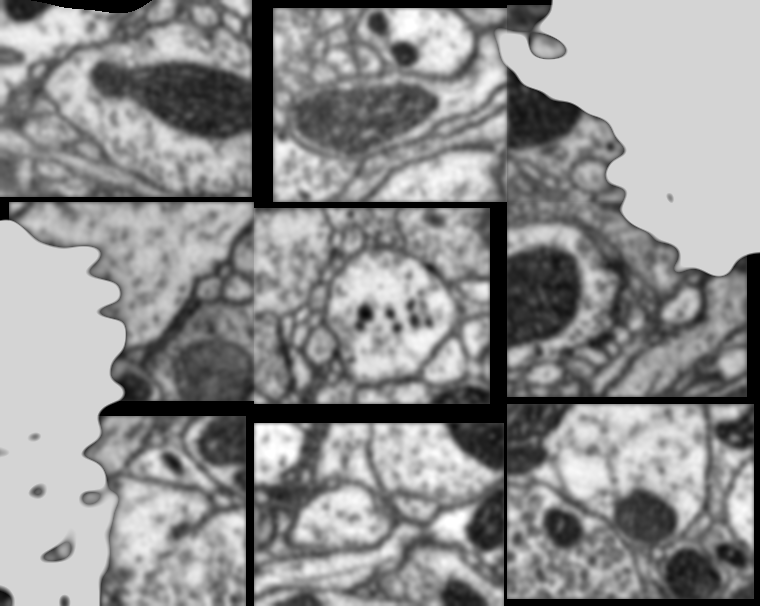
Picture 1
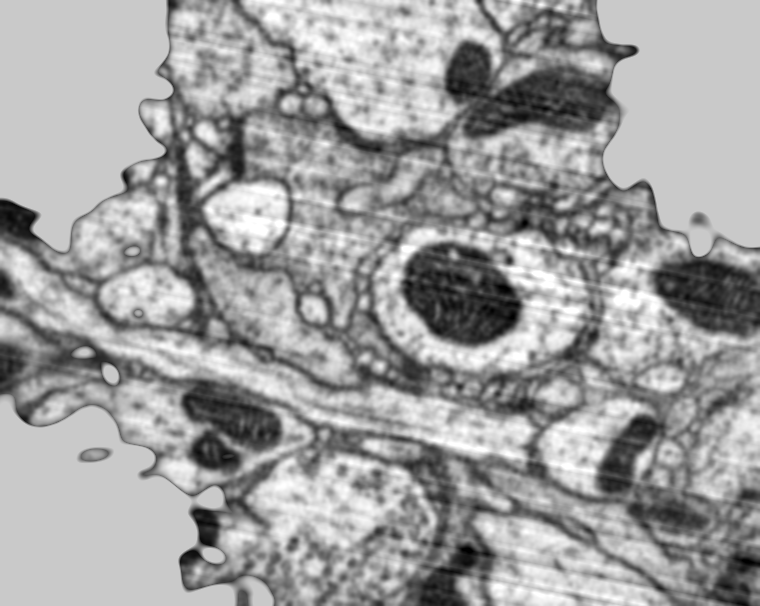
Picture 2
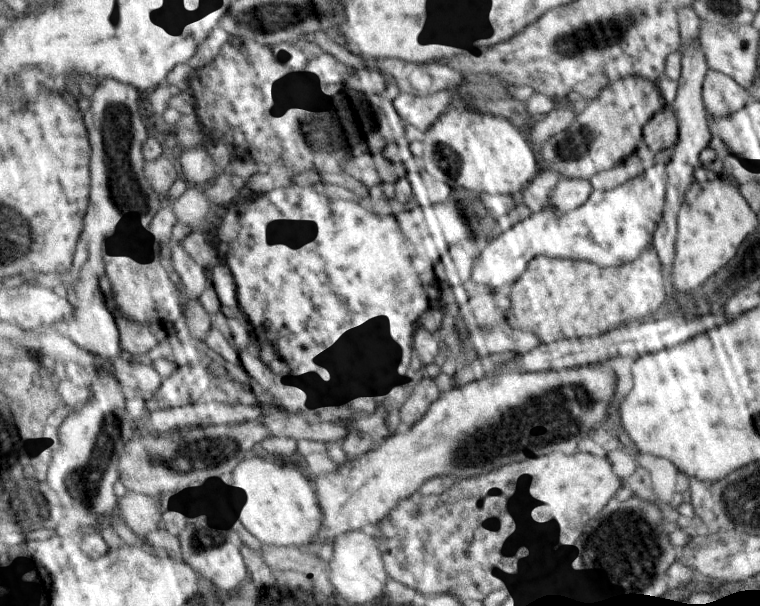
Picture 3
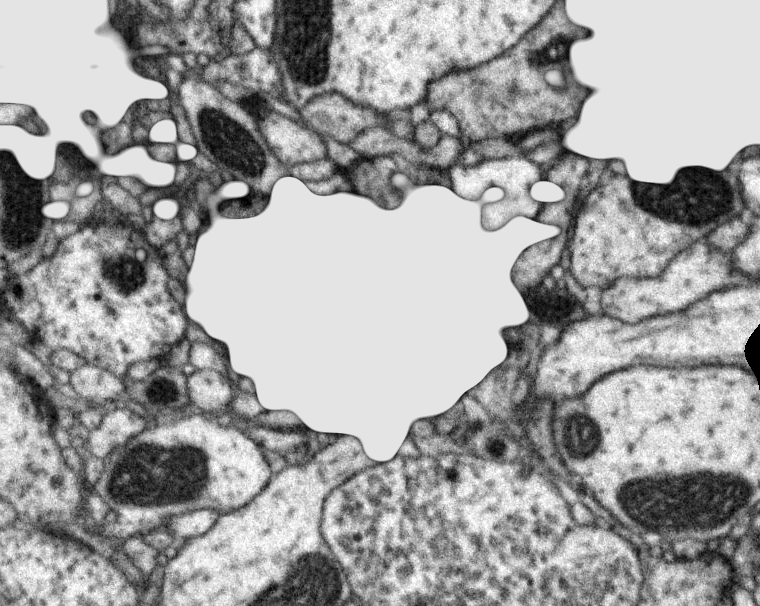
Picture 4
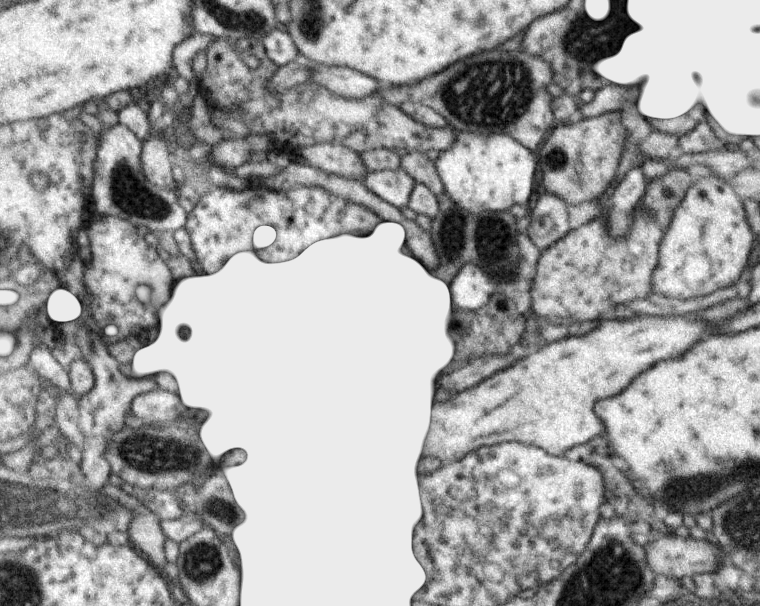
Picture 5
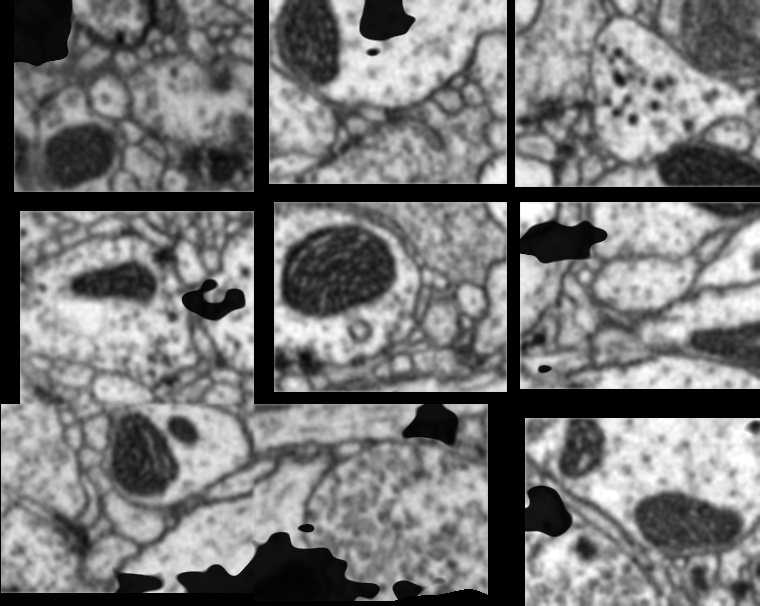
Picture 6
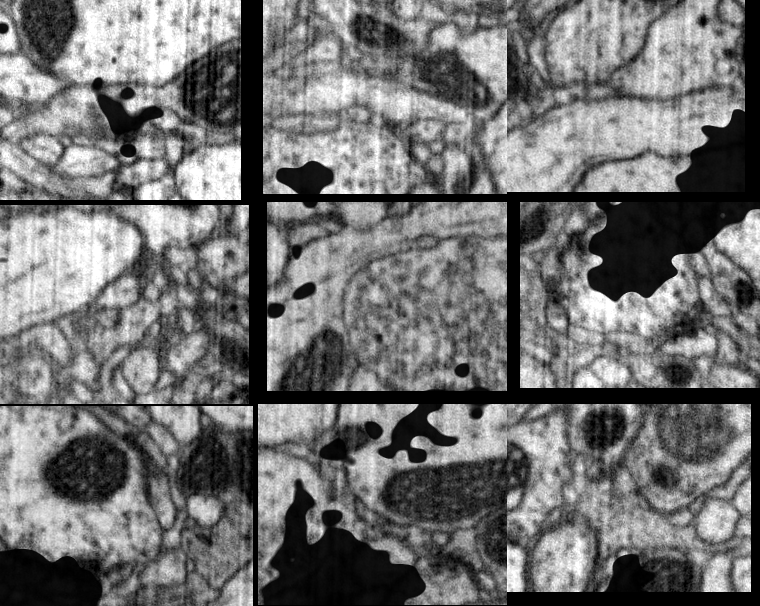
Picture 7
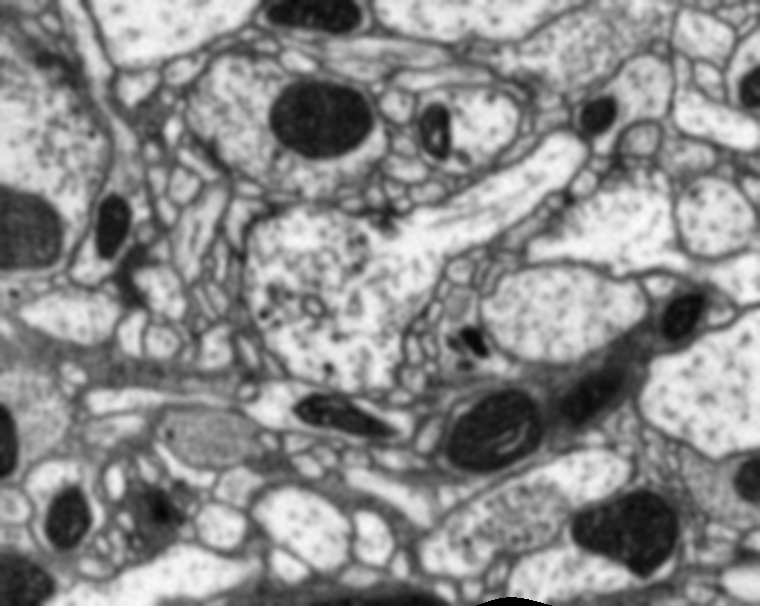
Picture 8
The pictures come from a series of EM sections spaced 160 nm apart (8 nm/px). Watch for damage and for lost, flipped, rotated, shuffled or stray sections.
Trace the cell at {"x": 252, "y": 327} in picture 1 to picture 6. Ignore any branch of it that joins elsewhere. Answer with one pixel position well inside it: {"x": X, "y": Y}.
{"x": 456, "y": 235}

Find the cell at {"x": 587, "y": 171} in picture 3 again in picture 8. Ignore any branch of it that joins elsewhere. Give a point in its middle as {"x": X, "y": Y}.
{"x": 642, "y": 92}

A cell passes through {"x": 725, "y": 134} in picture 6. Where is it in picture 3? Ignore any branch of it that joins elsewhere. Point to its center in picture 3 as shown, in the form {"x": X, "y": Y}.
{"x": 721, "y": 96}

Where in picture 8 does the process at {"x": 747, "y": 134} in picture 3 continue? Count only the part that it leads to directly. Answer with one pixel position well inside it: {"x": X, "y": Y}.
{"x": 692, "y": 114}

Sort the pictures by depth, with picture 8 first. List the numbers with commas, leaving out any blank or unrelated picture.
8, 3, 5, 7, 4, 6, 2, 1

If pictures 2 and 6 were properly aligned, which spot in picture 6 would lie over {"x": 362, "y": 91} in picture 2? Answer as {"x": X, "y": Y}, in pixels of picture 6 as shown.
{"x": 412, "y": 73}

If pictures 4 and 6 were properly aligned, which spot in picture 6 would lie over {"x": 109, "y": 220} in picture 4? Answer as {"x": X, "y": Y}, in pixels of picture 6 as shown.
{"x": 129, "y": 229}

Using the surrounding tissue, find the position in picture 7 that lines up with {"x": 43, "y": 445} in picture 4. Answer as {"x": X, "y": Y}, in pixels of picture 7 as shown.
{"x": 305, "y": 33}

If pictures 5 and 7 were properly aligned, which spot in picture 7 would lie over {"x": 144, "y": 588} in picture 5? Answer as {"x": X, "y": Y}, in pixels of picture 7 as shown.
{"x": 406, "y": 176}

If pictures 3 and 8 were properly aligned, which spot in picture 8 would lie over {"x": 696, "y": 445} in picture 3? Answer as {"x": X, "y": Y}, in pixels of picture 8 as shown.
{"x": 696, "y": 445}

